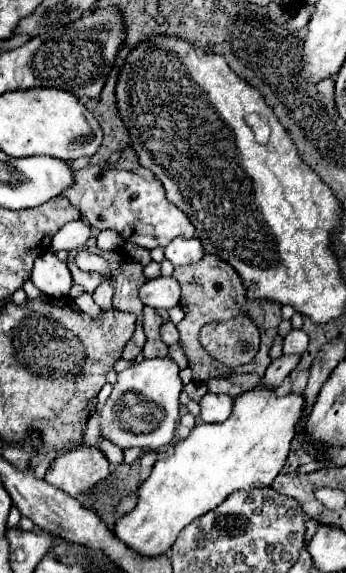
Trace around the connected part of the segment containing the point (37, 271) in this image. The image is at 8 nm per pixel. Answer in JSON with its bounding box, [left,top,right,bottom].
[30,250,72,298]

